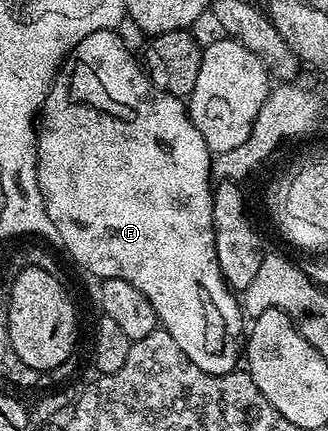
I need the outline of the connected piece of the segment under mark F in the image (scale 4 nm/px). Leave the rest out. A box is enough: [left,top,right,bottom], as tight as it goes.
[36,30,246,375]

